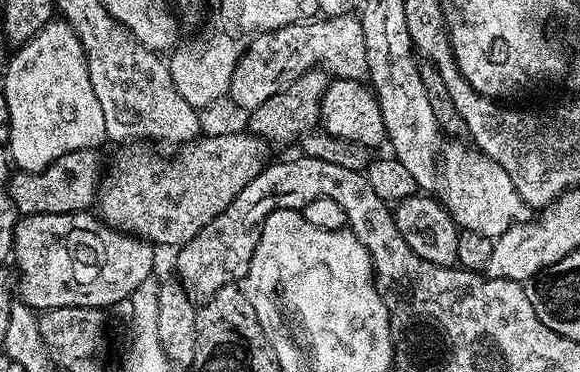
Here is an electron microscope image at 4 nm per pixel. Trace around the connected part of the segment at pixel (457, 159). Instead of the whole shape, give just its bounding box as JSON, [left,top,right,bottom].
[438,139,532,239]

